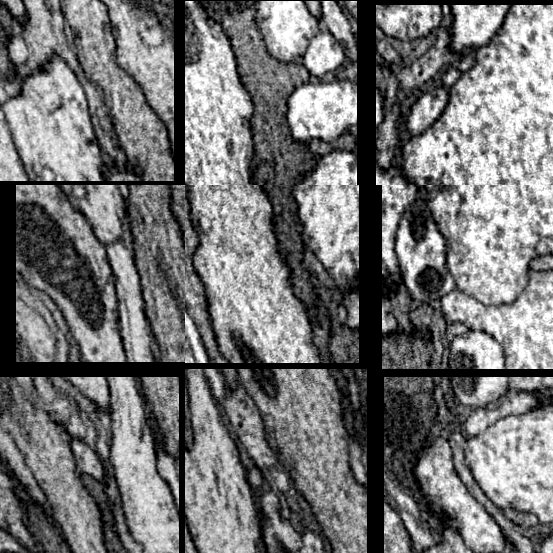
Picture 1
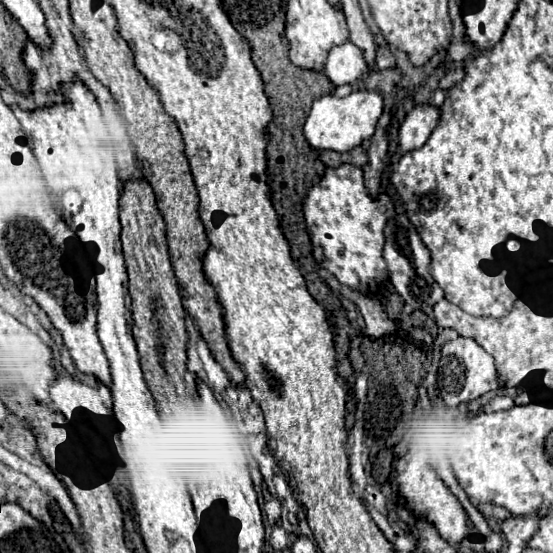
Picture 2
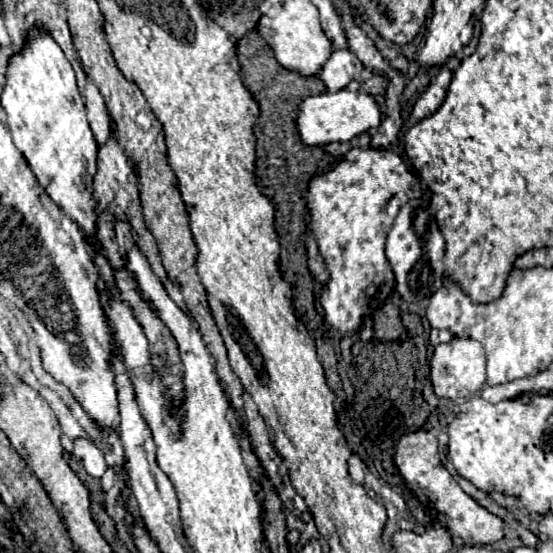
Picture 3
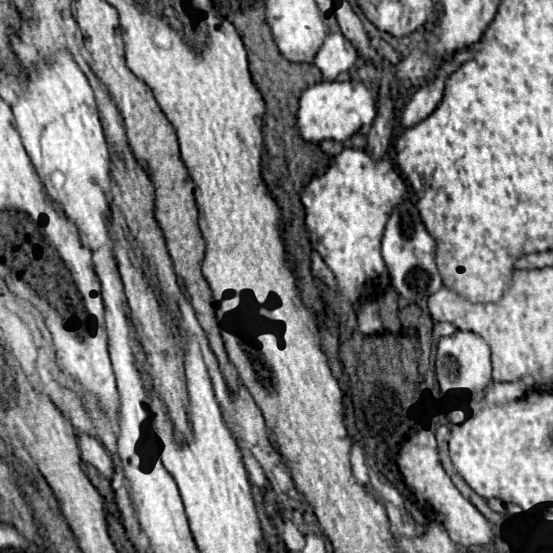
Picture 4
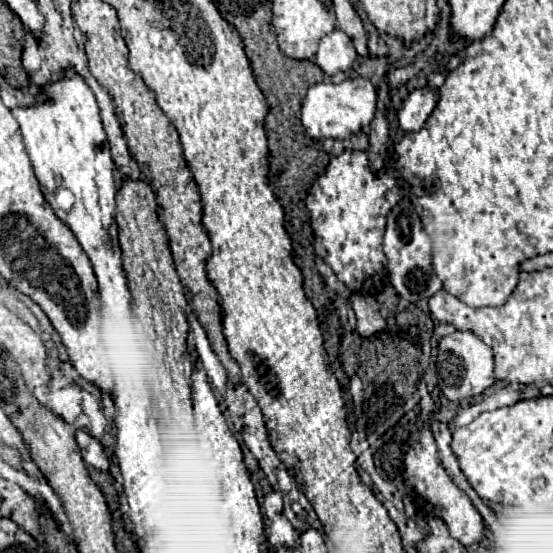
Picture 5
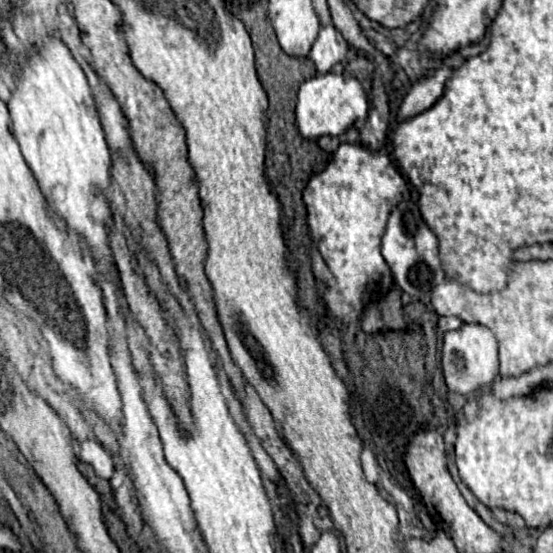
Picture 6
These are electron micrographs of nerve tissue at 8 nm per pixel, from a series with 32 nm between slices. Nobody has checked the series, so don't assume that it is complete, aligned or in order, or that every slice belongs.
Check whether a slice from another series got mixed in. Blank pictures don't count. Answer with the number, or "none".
none

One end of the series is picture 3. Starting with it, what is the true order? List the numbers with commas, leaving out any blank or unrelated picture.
3, 6, 4, 1, 5, 2

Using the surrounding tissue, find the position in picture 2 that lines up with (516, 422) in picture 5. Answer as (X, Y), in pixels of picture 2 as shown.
(510, 425)

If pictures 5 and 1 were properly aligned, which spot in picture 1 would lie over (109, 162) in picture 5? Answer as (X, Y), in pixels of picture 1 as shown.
(98, 158)

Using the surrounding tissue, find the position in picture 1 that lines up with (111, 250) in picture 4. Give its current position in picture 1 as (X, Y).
(126, 243)

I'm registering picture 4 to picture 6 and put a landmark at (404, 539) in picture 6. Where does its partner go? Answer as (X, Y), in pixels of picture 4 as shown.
(393, 537)

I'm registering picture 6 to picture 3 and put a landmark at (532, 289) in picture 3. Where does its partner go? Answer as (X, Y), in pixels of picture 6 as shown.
(533, 278)

